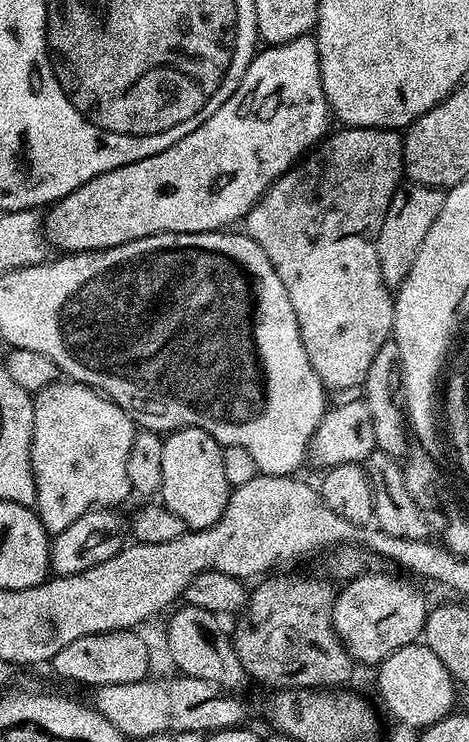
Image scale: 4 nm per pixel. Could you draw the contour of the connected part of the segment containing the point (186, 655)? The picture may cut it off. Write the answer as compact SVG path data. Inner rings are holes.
M185 603L180 607L171 613L172 621L168 624L168 656L176 663L176 672L195 679L205 679L225 690L238 690L236 688L249 683L250 677L234 650L232 637L220 625L221 617L192 604Z

